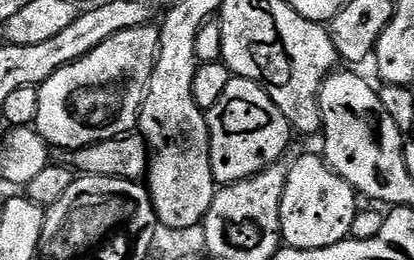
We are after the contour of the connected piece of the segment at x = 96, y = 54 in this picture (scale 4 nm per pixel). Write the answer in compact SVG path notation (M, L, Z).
M153 23L140 25L131 31L119 31L107 43L99 43L95 51L55 71L37 91L36 131L50 146L58 145L66 151L132 134L160 50L160 28Z

